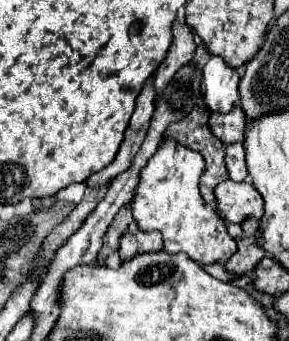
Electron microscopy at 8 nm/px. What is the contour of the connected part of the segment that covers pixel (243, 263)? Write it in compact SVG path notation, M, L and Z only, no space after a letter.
M245 220L243 230L245 234L237 240L237 252L227 260L227 270L233 274L247 274L251 272L265 256L265 250L255 238L255 232L259 228L259 220Z

